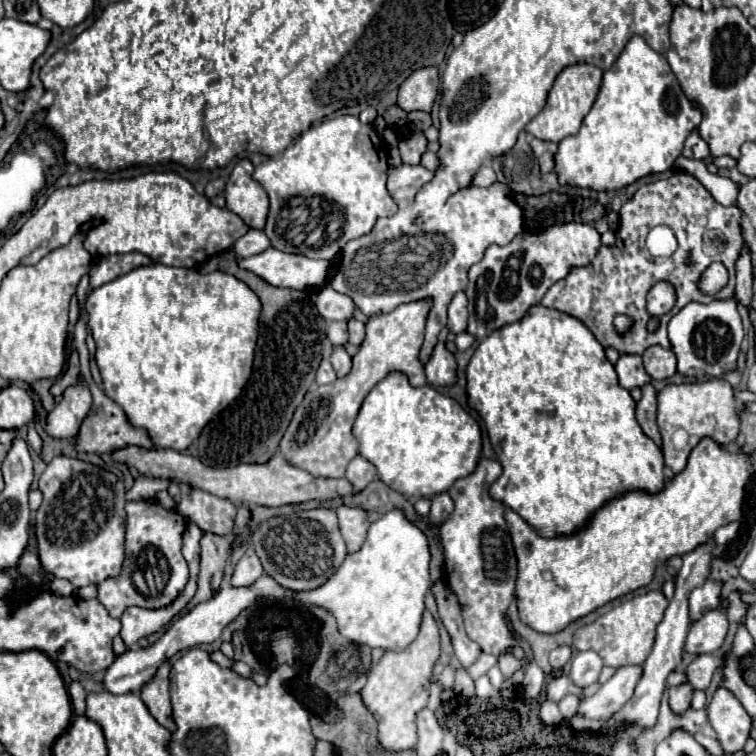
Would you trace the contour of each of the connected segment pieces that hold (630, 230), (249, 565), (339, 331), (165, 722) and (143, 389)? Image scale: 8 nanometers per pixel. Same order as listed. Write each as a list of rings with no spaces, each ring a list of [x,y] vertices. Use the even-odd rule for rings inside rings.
[[[676,171],[668,179],[642,185],[632,195],[632,199],[628,199],[620,209],[620,227],[616,231],[616,243],[612,247],[602,245],[600,255],[594,259],[592,265],[584,269],[572,269],[572,273],[566,279],[554,283],[546,291],[540,303],[544,307],[552,307],[580,319],[604,347],[612,347],[618,353],[642,355],[652,345],[662,345],[664,349],[672,349],[666,333],[666,325],[670,317],[678,313],[678,305],[682,309],[690,301],[706,303],[712,301],[712,297],[734,295],[736,261],[744,247],[740,221],[742,221],[742,213],[736,205],[722,207],[694,175]],[[656,225],[670,225],[670,229],[678,239],[678,249],[668,259],[650,259],[650,255],[646,257],[644,241],[650,227]],[[710,231],[712,231],[712,243],[704,245],[704,235],[706,233],[710,235]],[[714,261],[724,263],[730,279],[728,285],[722,287],[718,293],[708,295],[698,287],[698,281],[702,271]],[[660,279],[666,279],[676,287],[676,307],[668,315],[662,315],[656,333],[648,333],[646,323],[650,315],[644,313],[644,295]],[[620,313],[630,315],[636,321],[632,333],[628,335],[618,335],[614,331],[612,319]]]
[[[248,547],[231,575],[230,585],[232,587],[248,587],[256,579],[260,579],[262,573],[264,573],[264,569],[260,565],[260,559],[256,557],[256,553],[252,553],[252,547]]]
[[[332,321],[328,325],[326,335],[332,345],[346,345],[348,343],[348,327],[344,321]]]
[[[162,663],[156,675],[140,687],[140,699],[146,703],[148,711],[162,727],[174,731],[176,725],[172,721],[172,705],[168,697],[168,673],[170,673],[170,665]]]
[[[150,263],[132,269],[130,273],[104,283],[96,287],[88,299],[86,299],[86,311],[88,311],[88,325],[92,329],[94,341],[96,341],[96,363],[102,375],[104,391],[106,395],[116,401],[124,413],[128,413],[128,421],[132,425],[140,425],[142,429],[148,429],[152,433],[152,441],[164,449],[174,449],[174,451],[184,451],[192,445],[192,441],[200,435],[204,425],[216,417],[222,409],[226,409],[244,389],[250,371],[252,371],[252,359],[254,359],[254,349],[256,349],[256,337],[258,337],[258,317],[260,317],[260,299],[256,293],[240,279],[234,275],[222,273],[222,271],[212,271],[212,273],[198,273],[194,269],[184,269],[184,267],[168,267],[162,263]]]

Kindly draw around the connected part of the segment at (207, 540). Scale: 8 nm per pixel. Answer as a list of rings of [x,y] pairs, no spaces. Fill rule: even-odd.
[[[242,505],[238,507],[236,519],[234,519],[234,529],[228,535],[216,535],[216,533],[202,533],[200,539],[200,549],[202,549],[202,561],[200,561],[200,575],[198,575],[198,591],[188,603],[188,611],[192,611],[198,603],[208,601],[222,583],[224,569],[228,563],[228,557],[232,553],[232,545],[236,537],[242,533],[250,517],[250,507]]]

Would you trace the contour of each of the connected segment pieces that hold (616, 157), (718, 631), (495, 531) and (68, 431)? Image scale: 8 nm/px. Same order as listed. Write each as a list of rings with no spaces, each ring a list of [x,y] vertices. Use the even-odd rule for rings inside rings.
[[[634,35],[628,39],[624,51],[614,61],[614,65],[604,71],[598,97],[590,113],[584,117],[580,131],[560,141],[556,155],[558,179],[562,185],[578,185],[596,191],[614,191],[634,183],[644,175],[672,169],[674,161],[682,155],[686,137],[692,133],[692,129],[700,125],[700,119],[702,113],[698,105],[684,95],[666,57],[648,47],[640,35]]]
[[[712,609],[712,611],[704,613],[698,621],[690,623],[684,651],[692,653],[692,655],[716,653],[716,651],[720,651],[726,633],[728,633],[726,615],[720,609]]]
[[[480,459],[478,467],[458,479],[450,487],[450,497],[454,499],[454,511],[440,529],[440,541],[444,547],[446,583],[458,597],[462,607],[462,619],[466,635],[476,641],[484,653],[500,655],[512,647],[522,647],[528,651],[528,643],[514,637],[506,619],[508,607],[514,601],[518,563],[504,521],[504,505],[490,497],[490,485],[502,475],[502,465],[492,459]]]
[[[84,379],[64,391],[64,399],[46,415],[44,431],[52,439],[72,439],[78,435],[84,417],[92,407],[92,395]]]

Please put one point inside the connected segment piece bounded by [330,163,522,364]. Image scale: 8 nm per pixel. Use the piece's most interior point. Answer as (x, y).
(397, 262)

